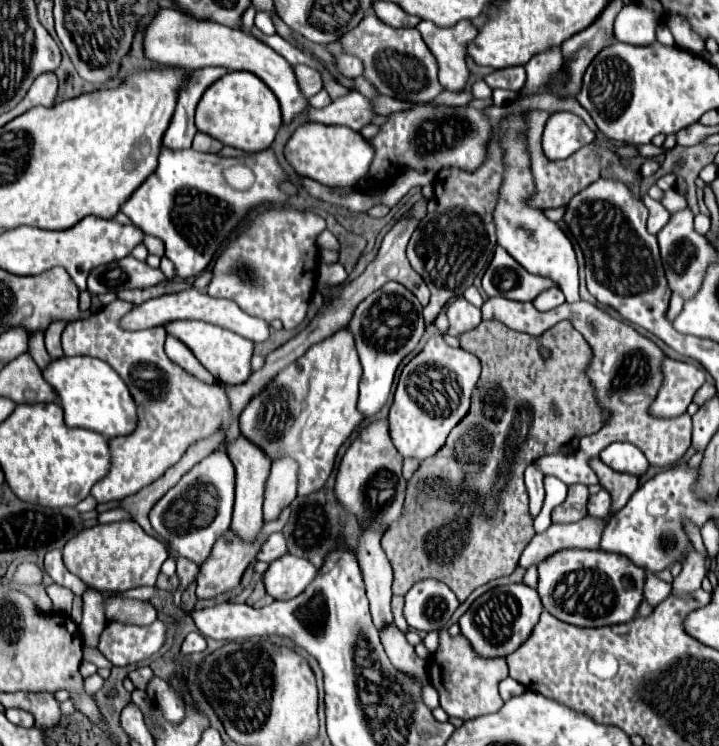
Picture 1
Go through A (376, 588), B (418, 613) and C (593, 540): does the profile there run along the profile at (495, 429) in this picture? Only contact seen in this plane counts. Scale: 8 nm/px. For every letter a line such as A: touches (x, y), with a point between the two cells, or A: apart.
A: touches (389, 564)
B: touches (437, 580)
C: touches (524, 548)

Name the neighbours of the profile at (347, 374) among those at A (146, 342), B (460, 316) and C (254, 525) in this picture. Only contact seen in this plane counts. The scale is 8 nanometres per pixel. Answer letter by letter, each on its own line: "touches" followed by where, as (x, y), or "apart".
A: touches (239, 425)
B: apart
C: touches (257, 446)

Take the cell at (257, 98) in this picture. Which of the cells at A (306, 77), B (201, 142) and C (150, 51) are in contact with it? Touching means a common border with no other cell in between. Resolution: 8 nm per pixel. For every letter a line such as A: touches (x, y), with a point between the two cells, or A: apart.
A: apart
B: touches (212, 137)
C: touches (266, 85)

